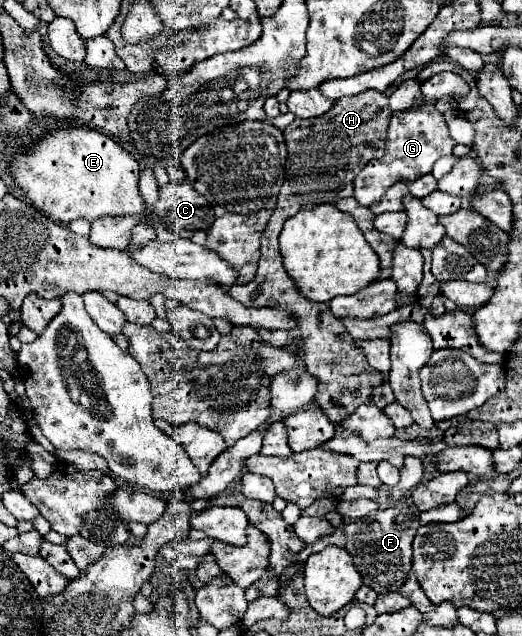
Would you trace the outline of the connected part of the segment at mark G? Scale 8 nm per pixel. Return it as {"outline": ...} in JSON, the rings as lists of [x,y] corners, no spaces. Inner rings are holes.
{"outline":[[[447,71],[443,74],[435,74],[421,83],[421,104],[419,106],[413,106],[403,112],[393,112],[389,130],[387,130],[385,156],[379,160],[371,160],[367,166],[363,166],[363,170],[353,180],[353,188],[355,188],[353,196],[359,204],[363,204],[367,208],[373,206],[375,202],[379,202],[383,198],[383,194],[395,182],[417,180],[419,176],[431,172],[433,162],[439,156],[451,154],[455,140],[449,136],[445,118],[441,112],[437,112],[435,104],[437,104],[437,100],[441,100],[445,96],[463,96],[463,94],[467,94],[467,90],[469,90],[469,84],[455,72]]]}

